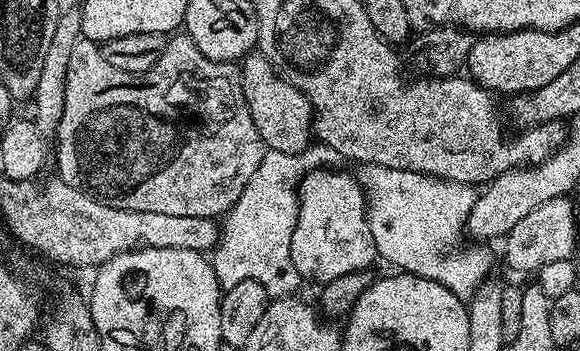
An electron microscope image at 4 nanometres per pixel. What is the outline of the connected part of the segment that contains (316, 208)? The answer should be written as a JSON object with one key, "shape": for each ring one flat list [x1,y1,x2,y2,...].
{"shape":[[323,166,313,172,307,172,306,175,302,177,302,183,298,185,298,224,294,228,294,232,292,233,292,235,290,235,290,260,296,266,296,270,298,271,299,277,301,277,303,281,315,280,316,282,315,285,318,286,327,284,328,282,332,282,332,278,340,278,340,274,352,274,352,270,360,270,361,268,369,269,371,267,370,263,372,263,373,260,376,260,374,243,372,242,372,230,368,226,368,218,366,217,366,195,363,194,362,188,358,184,358,177,357,175,351,173,349,176,349,174,346,172,334,172,334,171,338,171,338,170,331,170,329,167]]}

